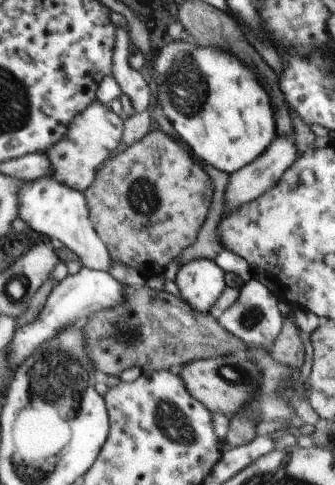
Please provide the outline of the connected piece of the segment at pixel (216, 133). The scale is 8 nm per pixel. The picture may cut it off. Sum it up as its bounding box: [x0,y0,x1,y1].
[152,39,276,174]

